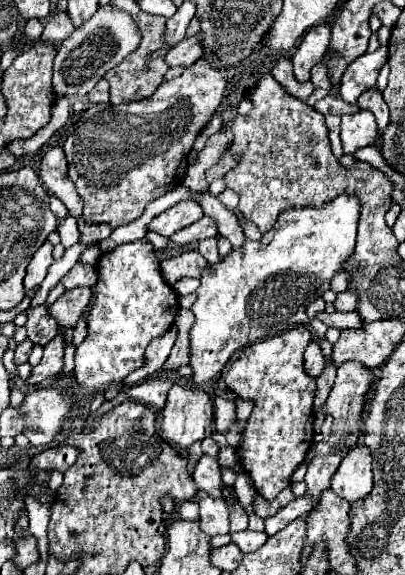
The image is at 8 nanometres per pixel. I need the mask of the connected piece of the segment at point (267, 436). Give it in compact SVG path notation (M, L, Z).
M298 325L282 335L252 343L228 363L222 375L230 391L234 391L240 399L254 403L254 409L242 429L238 463L264 499L274 499L288 485L294 469L304 461L314 443L312 397L316 391L316 379L304 371L302 361L302 353L310 339L310 329Z

